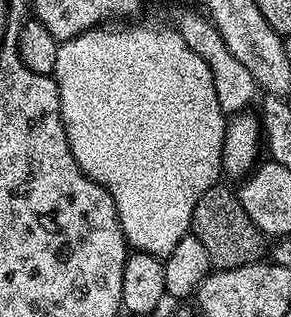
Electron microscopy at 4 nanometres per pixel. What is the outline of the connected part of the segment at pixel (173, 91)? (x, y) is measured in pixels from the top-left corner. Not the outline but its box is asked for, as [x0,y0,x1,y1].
[54,25,228,257]

